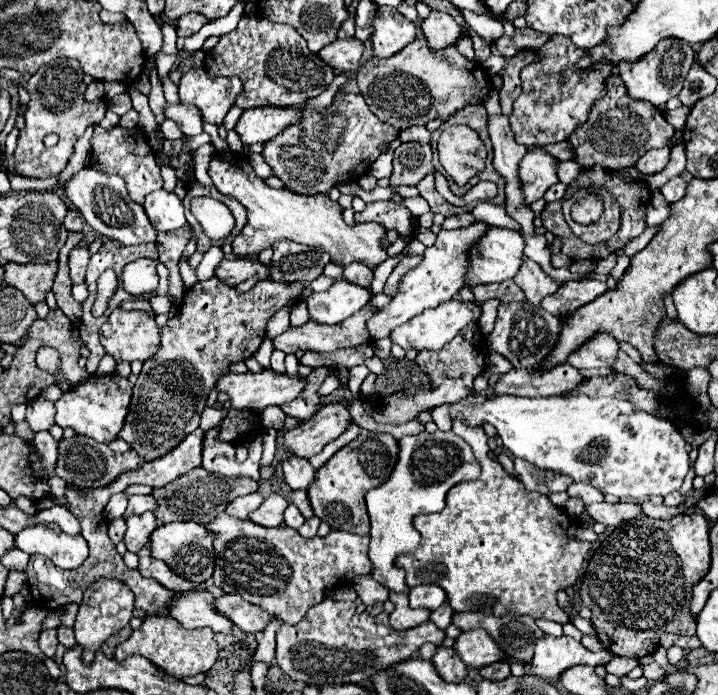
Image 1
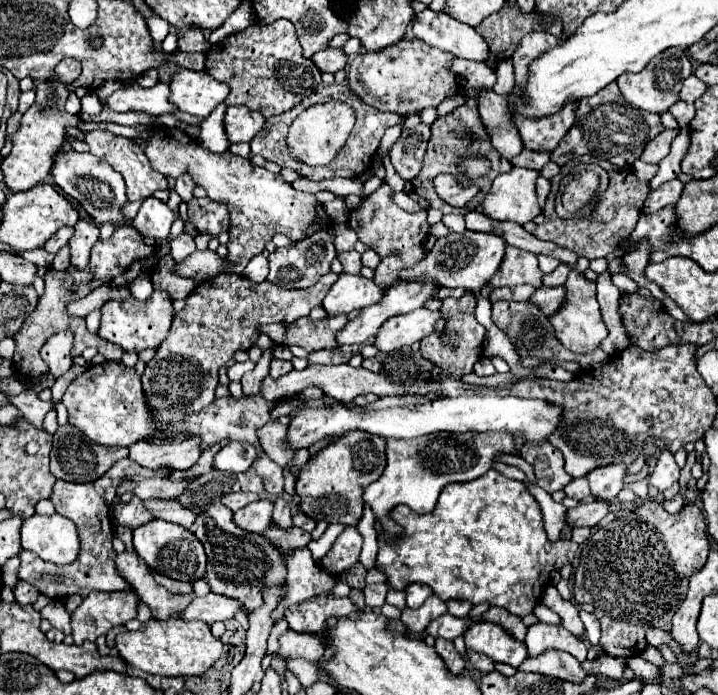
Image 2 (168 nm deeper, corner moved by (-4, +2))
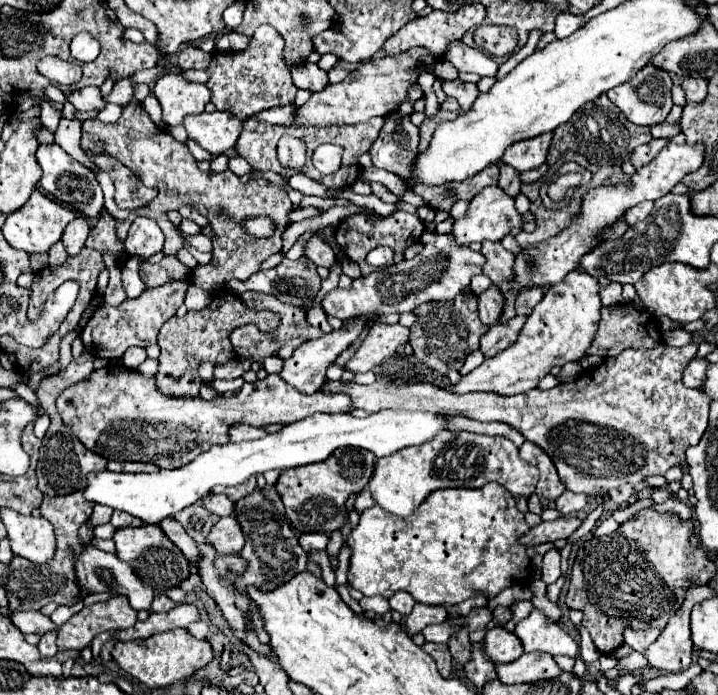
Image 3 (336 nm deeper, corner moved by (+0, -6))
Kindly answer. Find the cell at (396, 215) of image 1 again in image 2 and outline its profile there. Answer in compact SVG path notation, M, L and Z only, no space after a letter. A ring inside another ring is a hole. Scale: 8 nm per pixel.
M382 184L376 192L364 198L356 210L350 210L348 224L356 232L358 240L380 256L380 264L374 270L374 282L382 288L392 286L402 268L410 268L412 264L418 262L418 258L424 256L422 240L428 236L428 228L430 228L426 220L426 210L418 210L418 212L402 210L392 200L392 188L388 184ZM392 250L398 250L400 254L392 256Z

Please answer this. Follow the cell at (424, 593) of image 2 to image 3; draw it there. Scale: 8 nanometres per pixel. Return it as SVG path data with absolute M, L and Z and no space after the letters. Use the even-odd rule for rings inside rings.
M396 592L388 602L390 602L392 610L400 612L404 618L410 614L410 610L412 610L412 608L414 608L414 604L416 604L416 600L414 600L408 592Z

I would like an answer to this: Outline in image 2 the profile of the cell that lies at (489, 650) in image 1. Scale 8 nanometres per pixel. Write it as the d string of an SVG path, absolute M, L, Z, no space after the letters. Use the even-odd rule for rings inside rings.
M480 622L464 634L466 646L474 652L486 654L494 662L504 662L510 666L520 666L528 656L528 650L516 638L510 638L502 626L492 622Z

